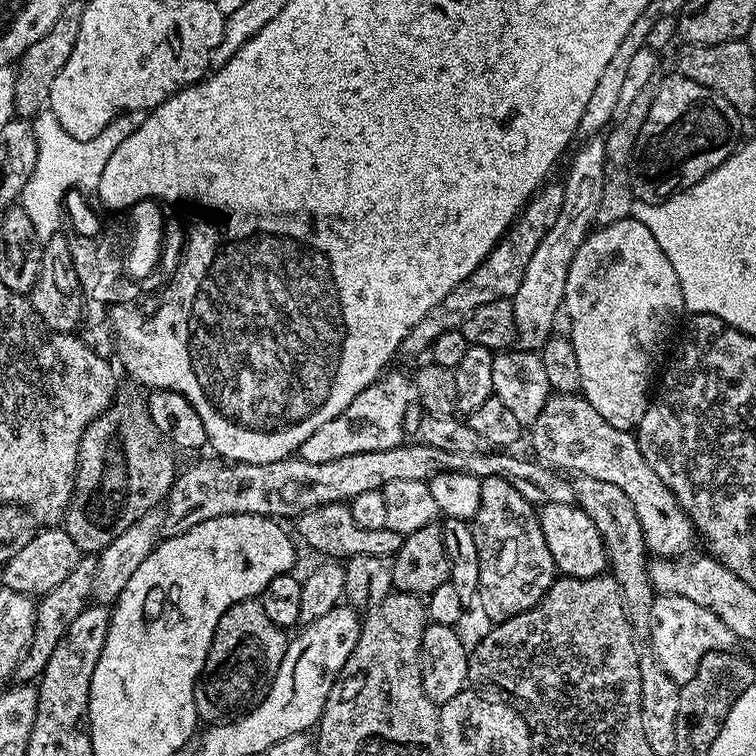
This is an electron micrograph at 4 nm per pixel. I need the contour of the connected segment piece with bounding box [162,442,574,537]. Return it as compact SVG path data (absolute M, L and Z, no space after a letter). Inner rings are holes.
M406 442L390 450L370 450L362 454L338 458L334 462L326 462L325 464L306 462L299 458L275 460L265 464L237 464L235 462L225 462L220 458L200 460L197 464L190 465L185 472L183 469L172 484L172 488L166 497L166 515L162 532L165 537L177 536L194 526L198 526L198 522L203 520L233 516L234 514L250 514L251 516L267 516L269 518L281 518L280 516L295 518L301 516L303 512L309 512L315 508L325 508L328 504L351 502L354 498L358 498L358 494L366 494L366 490L382 490L390 482L410 482L411 480L427 482L439 472L468 472L472 476L481 478L485 476L506 478L506 482L510 482L510 486L514 486L514 490L518 490L518 494L522 494L522 498L529 500L533 506L549 504L550 502L573 503L572 483L561 475L557 469L548 467L539 459L531 458L532 460L527 460L524 456L511 456L512 454L508 450L488 450L475 452L474 454L450 454L450 450L438 450L429 444Z

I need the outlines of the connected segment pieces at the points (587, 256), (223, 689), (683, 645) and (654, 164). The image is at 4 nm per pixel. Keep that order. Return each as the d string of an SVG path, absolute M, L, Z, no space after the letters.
M635 218L597 227L575 252L567 275L564 301L566 316L568 312L572 326L570 339L581 367L584 399L606 418L606 422L610 422L610 426L635 429L648 409L654 392L652 383L658 380L658 373L665 363L664 355L676 332L676 323L686 312L682 286L678 274L674 274L674 266L670 266L670 258L666 258L654 234Z
M249 598L230 606L214 630L204 671L196 682L196 715L204 722L227 722L257 708L270 690L288 649L289 633L274 626L259 599Z
M657 595L652 602L650 617L650 651L656 662L670 674L670 678L678 686L690 682L704 654L711 651L733 651L737 647L736 635L706 606L698 606L698 602L690 602L690 598L681 596Z
M673 74L659 81L654 106L646 117L646 126L638 134L636 155L632 157L632 193L641 204L660 204L674 194L702 182L742 143L745 117L722 94Z

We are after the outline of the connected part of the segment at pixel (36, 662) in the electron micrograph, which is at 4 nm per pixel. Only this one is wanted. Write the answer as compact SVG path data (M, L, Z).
M81 555L78 566L74 566L74 570L70 570L70 574L66 574L66 578L62 582L58 582L58 586L54 586L54 590L45 592L43 596L39 597L36 604L34 634L14 673L17 681L39 681L41 674L46 670L46 662L50 662L50 654L54 654L54 646L58 646L58 642L62 642L66 630L70 630L70 622L74 622L74 618L78 618L78 614L82 614L82 610L89 607L92 600L92 575L95 569L96 556Z

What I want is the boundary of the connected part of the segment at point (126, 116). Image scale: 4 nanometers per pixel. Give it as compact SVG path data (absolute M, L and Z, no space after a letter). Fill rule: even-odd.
M45 110L36 113L32 129L38 142L38 162L34 162L34 170L22 190L18 204L26 210L41 242L47 242L54 233L61 231L64 195L72 189L95 190L106 162L110 162L110 154L114 154L125 138L142 126L144 118L145 113L142 112L124 112L113 118L106 130L98 134L98 138L79 140L70 138L70 134L58 126L58 118L54 118L52 112Z

